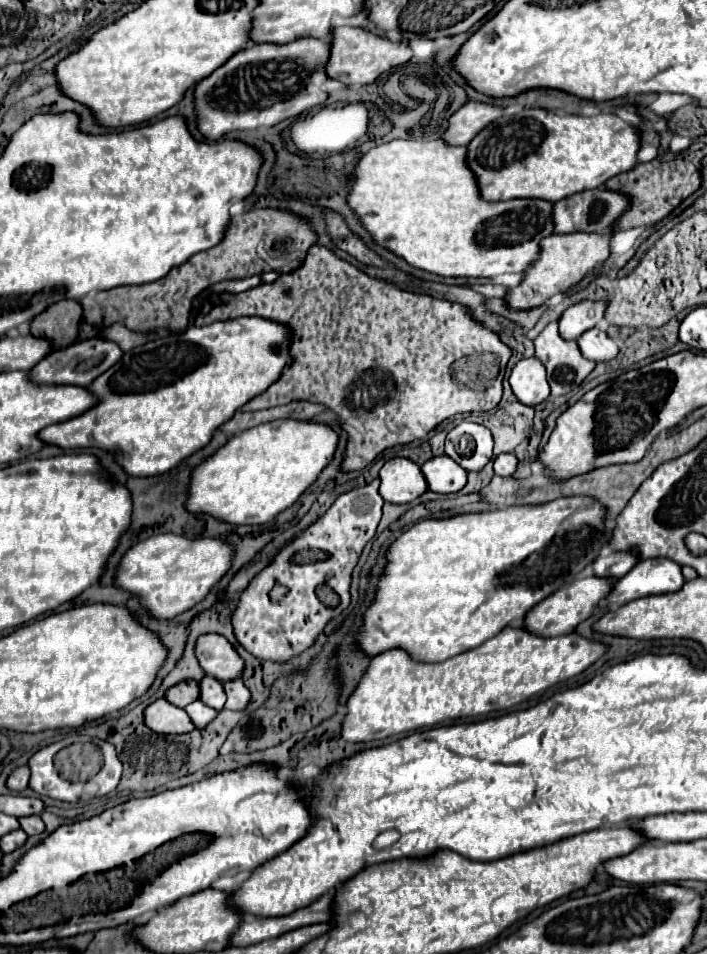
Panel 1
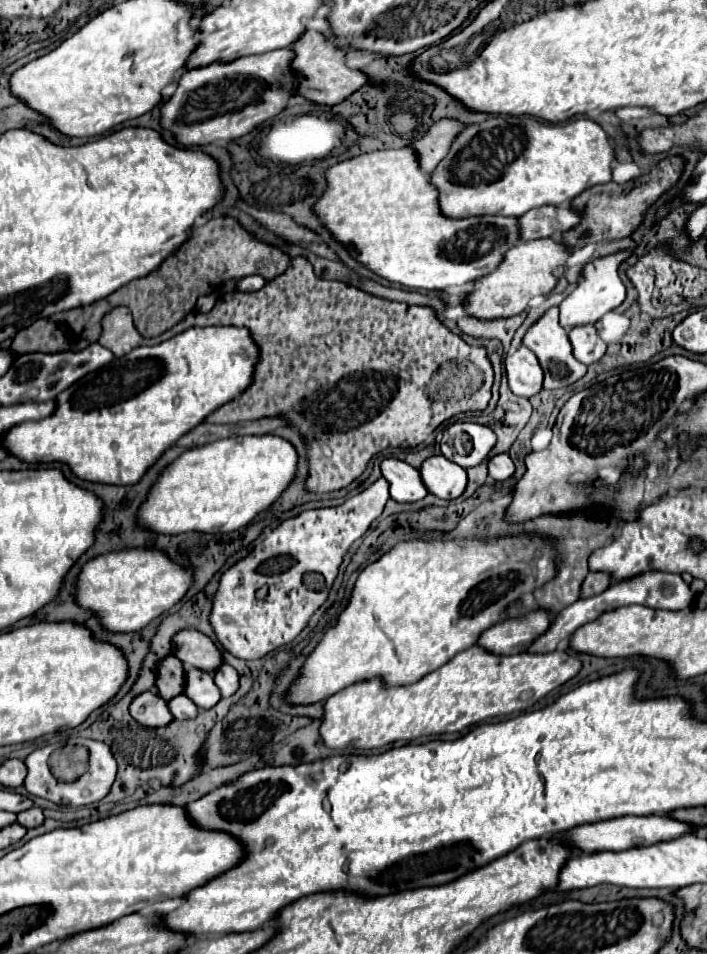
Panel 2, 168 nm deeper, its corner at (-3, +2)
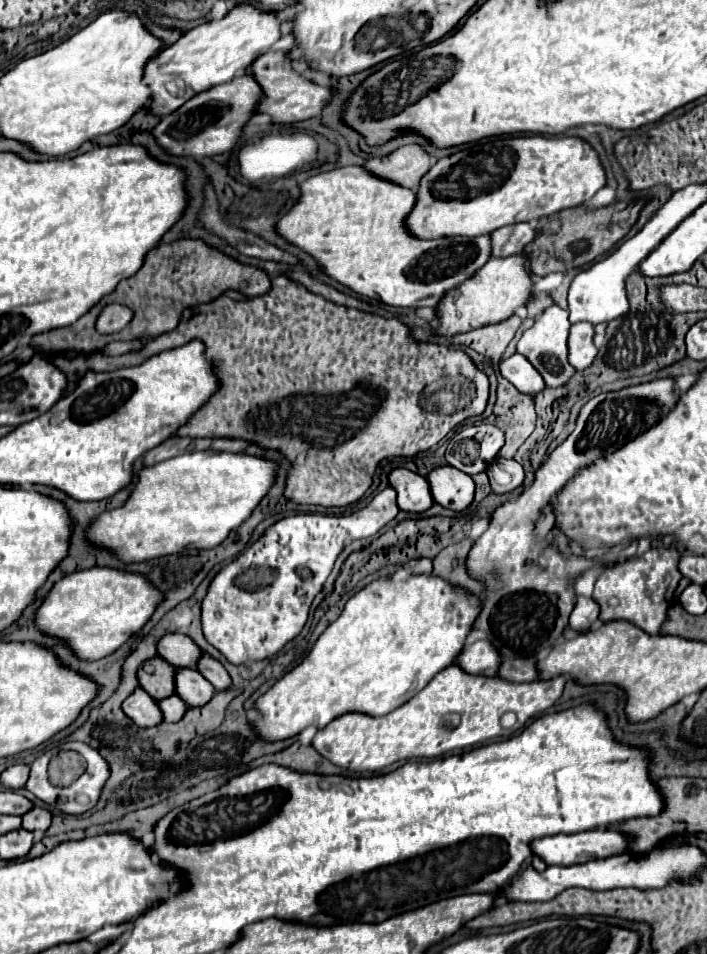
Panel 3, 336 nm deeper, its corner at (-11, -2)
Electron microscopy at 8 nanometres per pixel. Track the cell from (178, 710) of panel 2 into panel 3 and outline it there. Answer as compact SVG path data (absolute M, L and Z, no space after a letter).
M172 694L168 698L158 700L158 708L162 712L162 720L164 722L178 722L184 716L184 712L186 712L188 706L184 704L182 698L178 698L176 694Z

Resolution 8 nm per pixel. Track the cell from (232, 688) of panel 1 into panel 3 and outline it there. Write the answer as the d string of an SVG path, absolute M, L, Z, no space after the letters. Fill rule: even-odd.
M208 654L200 656L200 660L196 664L196 670L214 686L214 690L226 690L230 686L230 676L224 670L224 666ZM200 662L202 662L202 666L200 666Z

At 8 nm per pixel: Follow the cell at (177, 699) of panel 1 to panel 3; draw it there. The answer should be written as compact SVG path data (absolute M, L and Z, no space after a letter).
M154 656L138 668L140 688L146 690L154 700L162 700L174 694L174 668L162 658Z

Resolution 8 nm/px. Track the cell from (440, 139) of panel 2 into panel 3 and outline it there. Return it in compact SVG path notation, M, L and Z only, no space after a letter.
M416 144L402 146L390 156L384 158L370 158L362 166L392 184L400 184L402 188L414 190L418 188L418 180L428 172L428 168L434 164L434 160Z

